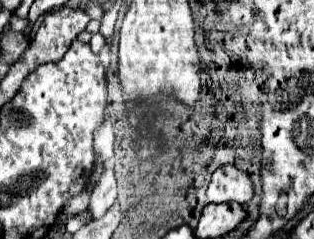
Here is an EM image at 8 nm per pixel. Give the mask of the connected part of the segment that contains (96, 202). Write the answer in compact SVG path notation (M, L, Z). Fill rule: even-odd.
M108 167L104 171L104 175L100 177L98 185L94 187L92 195L90 195L90 211L94 217L102 217L110 205L116 201L116 177L114 171Z

